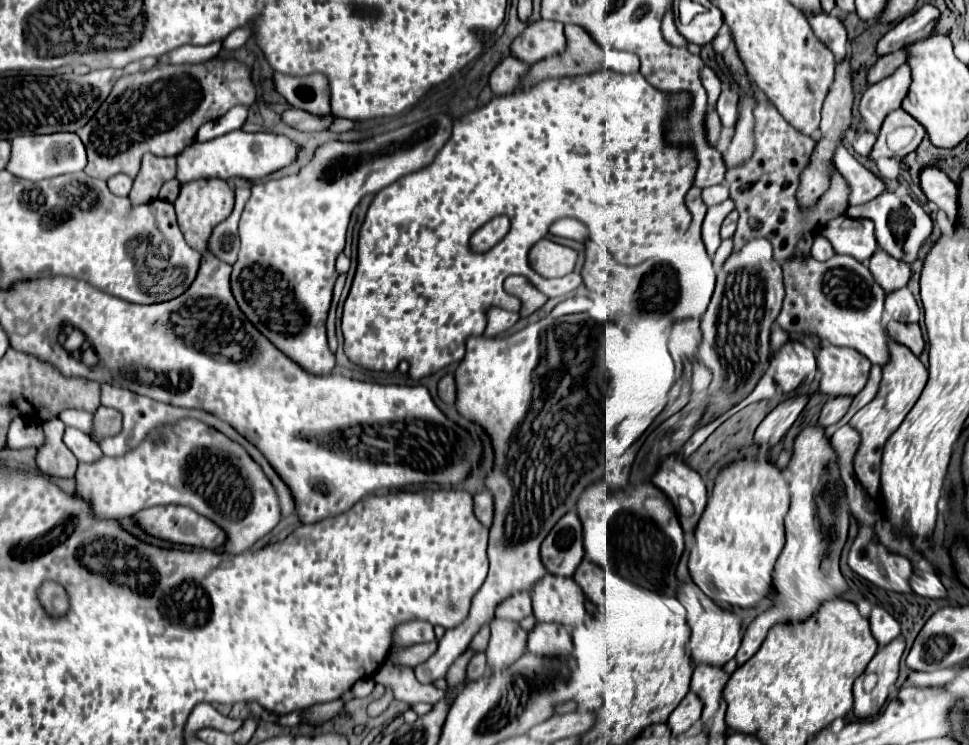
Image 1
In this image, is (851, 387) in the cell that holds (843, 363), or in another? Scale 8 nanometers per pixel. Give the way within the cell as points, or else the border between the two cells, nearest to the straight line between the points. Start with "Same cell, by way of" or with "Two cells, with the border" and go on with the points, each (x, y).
Same cell, by way of (840, 383)

